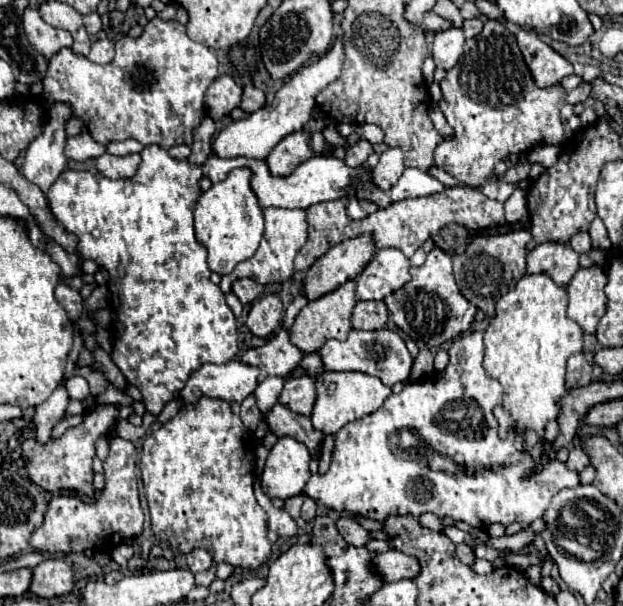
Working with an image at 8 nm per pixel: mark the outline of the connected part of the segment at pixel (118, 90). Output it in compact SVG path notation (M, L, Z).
M152 19L150 25L144 27L140 37L122 37L118 39L118 49L114 61L106 65L98 65L88 61L82 55L76 55L72 49L62 49L48 61L48 71L44 79L44 97L50 103L68 103L72 115L82 119L88 133L96 143L124 141L136 139L142 145L156 143L164 149L172 145L192 145L192 131L202 123L204 109L204 91L218 77L218 61L216 55L204 45L196 43L186 35L186 27L178 21L162 21Z

